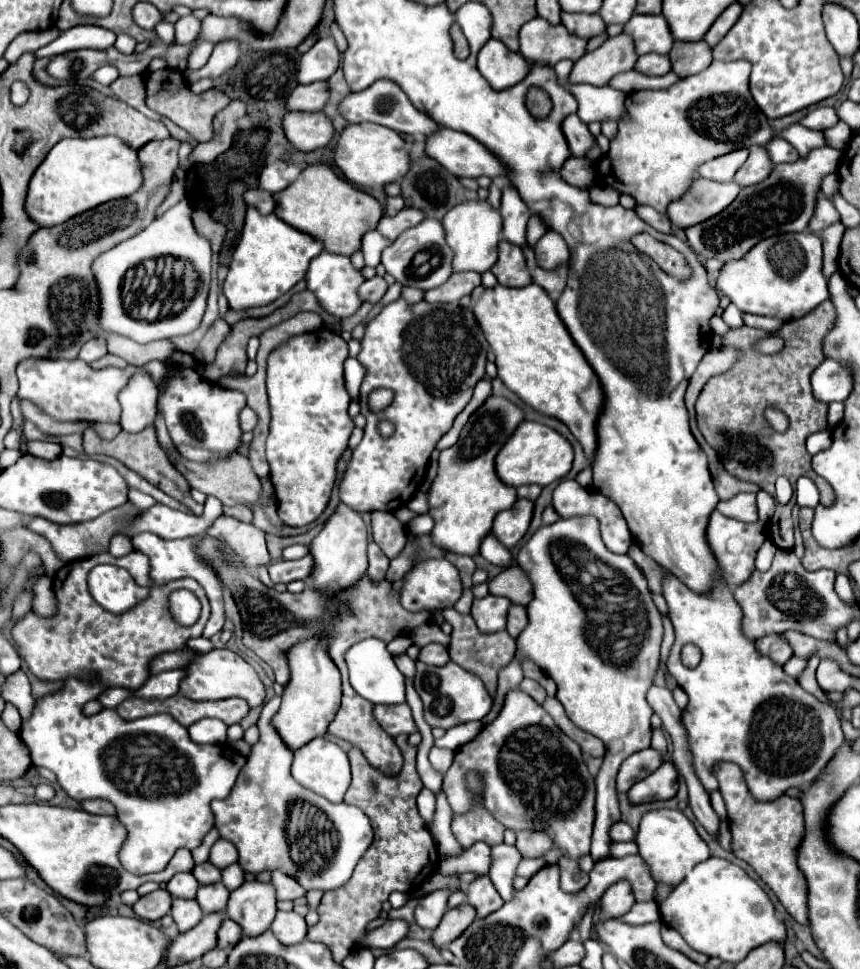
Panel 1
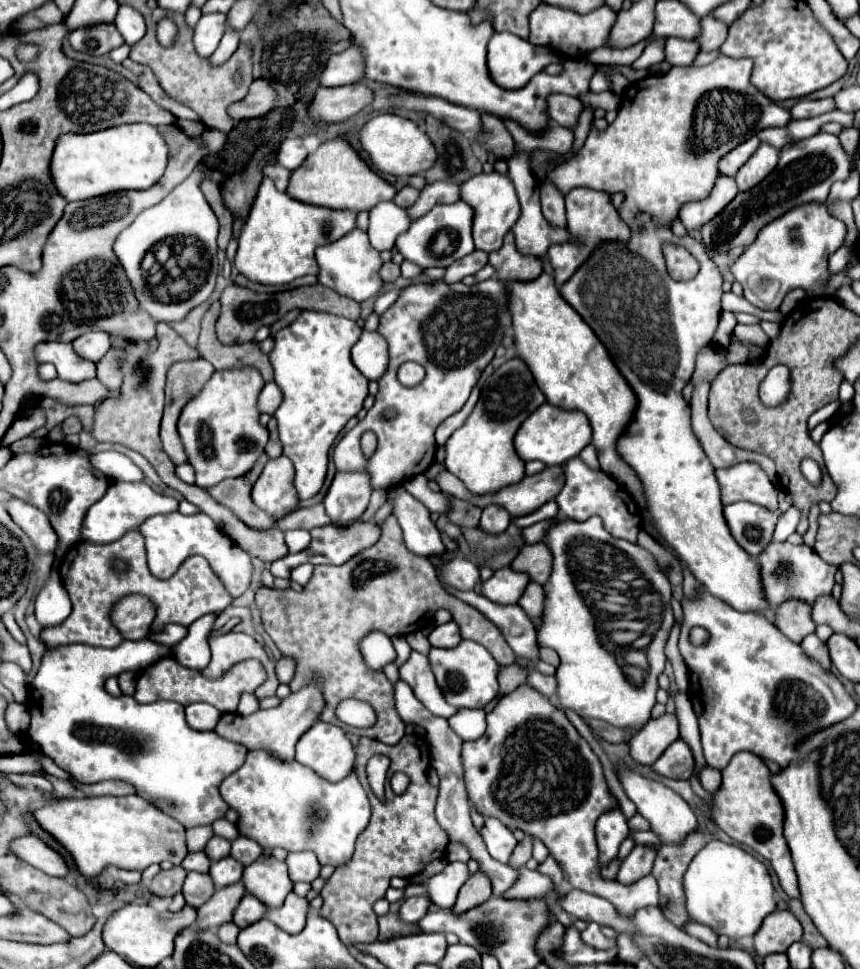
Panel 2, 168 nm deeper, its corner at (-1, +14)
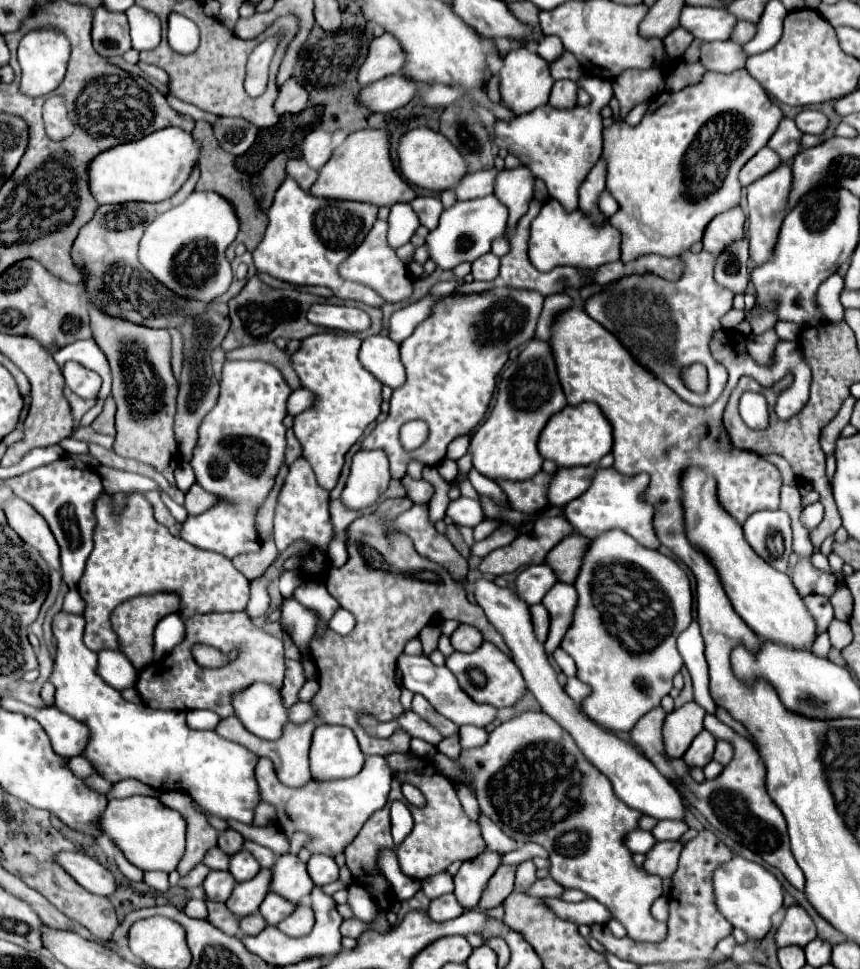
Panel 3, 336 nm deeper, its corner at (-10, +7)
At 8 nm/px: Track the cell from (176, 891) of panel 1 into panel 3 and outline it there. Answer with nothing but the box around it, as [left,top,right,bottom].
[202,847,230,871]

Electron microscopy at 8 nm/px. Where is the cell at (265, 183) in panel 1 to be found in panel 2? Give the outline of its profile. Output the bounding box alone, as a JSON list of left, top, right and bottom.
[277,138,307,170]

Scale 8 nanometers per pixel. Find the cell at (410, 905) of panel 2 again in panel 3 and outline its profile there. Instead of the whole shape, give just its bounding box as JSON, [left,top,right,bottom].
[428,893,464,921]

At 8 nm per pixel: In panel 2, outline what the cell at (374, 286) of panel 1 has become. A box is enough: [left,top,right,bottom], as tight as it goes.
[381,262,401,282]

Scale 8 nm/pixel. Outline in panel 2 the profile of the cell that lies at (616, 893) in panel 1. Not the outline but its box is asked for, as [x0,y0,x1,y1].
[617,846,657,884]

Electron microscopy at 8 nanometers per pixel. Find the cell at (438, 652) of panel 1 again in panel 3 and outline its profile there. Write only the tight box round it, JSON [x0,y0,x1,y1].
[450,625,484,653]

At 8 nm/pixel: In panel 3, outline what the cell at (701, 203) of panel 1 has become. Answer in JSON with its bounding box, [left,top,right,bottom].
[702,205,746,255]

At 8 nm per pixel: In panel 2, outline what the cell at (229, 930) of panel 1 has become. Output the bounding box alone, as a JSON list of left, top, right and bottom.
[233,894,267,928]

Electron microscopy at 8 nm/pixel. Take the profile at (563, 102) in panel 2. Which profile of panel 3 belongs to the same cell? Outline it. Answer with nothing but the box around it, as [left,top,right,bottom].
[548,79,578,109]

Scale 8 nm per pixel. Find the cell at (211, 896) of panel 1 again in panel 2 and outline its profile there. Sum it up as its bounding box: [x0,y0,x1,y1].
[209,856,245,888]

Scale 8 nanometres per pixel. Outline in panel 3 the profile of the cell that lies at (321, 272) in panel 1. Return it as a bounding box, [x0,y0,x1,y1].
[340,221,412,303]

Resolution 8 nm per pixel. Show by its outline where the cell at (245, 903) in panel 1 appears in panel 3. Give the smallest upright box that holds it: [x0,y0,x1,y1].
[270,855,314,903]

